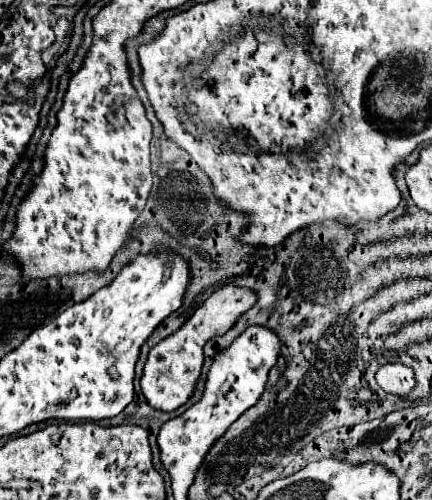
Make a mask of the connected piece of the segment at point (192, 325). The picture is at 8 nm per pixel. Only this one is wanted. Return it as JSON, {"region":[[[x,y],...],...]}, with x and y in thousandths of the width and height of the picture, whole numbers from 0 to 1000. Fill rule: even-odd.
{"region":[[[519,570],[505,582],[495,582],[435,638],[431,646],[398,670],[389,670],[384,678],[375,678],[366,690],[356,690],[343,706],[338,730],[333,730],[333,766],[329,766],[329,786],[343,798],[343,806],[356,818],[370,822],[403,822],[412,818],[421,806],[435,802],[435,794],[449,782],[454,758],[468,742],[468,694],[481,678],[491,678],[495,670],[519,670],[528,658],[537,658],[546,650],[546,642],[588,614],[597,590],[593,582],[574,578],[574,574],[546,574],[546,570]],[[370,778],[417,778],[417,798],[394,798],[394,790],[380,786]]]}

